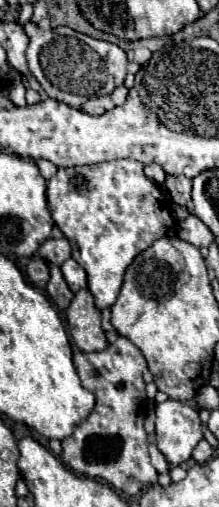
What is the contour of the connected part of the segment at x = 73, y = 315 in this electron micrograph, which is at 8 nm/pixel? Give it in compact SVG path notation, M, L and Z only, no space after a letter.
M88 288L74 294L66 308L66 322L74 344L84 352L100 352L108 348L106 334L100 326L100 310L94 306L94 298Z

